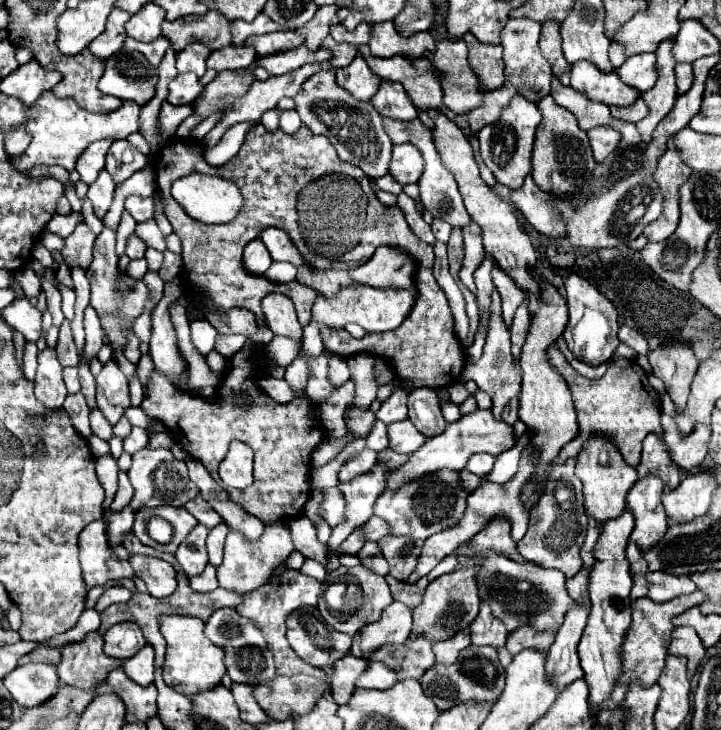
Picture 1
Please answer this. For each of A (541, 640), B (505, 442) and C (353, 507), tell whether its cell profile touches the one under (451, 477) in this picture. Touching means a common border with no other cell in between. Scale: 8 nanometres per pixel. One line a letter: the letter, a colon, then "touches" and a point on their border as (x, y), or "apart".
A: apart
B: touches (422, 477)
C: touches (376, 500)

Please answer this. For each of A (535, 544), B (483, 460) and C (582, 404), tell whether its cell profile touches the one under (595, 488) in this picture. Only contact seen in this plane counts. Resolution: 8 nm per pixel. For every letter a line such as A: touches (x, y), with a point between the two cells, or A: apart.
A: touches (581, 488)
B: apart
C: touches (612, 444)

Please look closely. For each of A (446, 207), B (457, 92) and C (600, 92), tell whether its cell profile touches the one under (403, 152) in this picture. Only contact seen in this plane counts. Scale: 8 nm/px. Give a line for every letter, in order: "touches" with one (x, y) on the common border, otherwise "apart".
A: touches (422, 160)
B: apart
C: apart

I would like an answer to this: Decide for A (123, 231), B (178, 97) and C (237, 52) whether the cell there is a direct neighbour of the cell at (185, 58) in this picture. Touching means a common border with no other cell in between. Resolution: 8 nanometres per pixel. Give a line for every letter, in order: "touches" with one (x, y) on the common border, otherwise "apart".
A: apart
B: touches (190, 72)
C: touches (207, 58)

